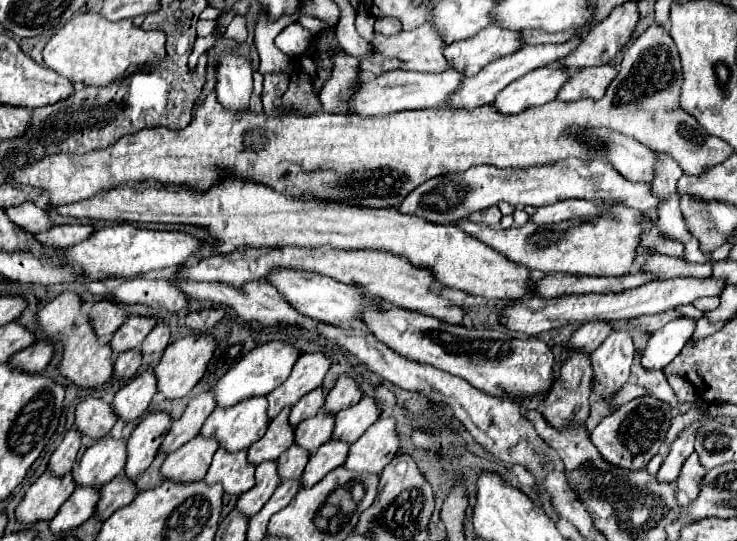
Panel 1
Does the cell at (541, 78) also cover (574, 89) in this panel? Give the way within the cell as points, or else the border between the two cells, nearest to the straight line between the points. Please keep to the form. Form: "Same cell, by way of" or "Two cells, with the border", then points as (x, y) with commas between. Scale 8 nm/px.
Two cells, with the border (557, 99), (559, 90), (563, 87), (563, 84), (567, 83), (567, 80), (570, 79), (573, 73)

